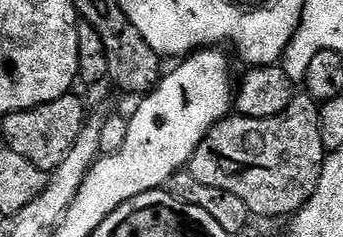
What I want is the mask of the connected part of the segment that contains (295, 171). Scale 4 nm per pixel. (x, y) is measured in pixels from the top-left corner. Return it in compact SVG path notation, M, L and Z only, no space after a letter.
M301 93L282 112L270 119L248 119L226 117L209 131L209 136L199 145L192 159L187 164L189 174L199 181L199 185L212 185L215 189L227 189L235 193L239 201L247 205L250 216L286 215L292 217L315 193L327 152L323 137L319 137L319 107L308 95Z

